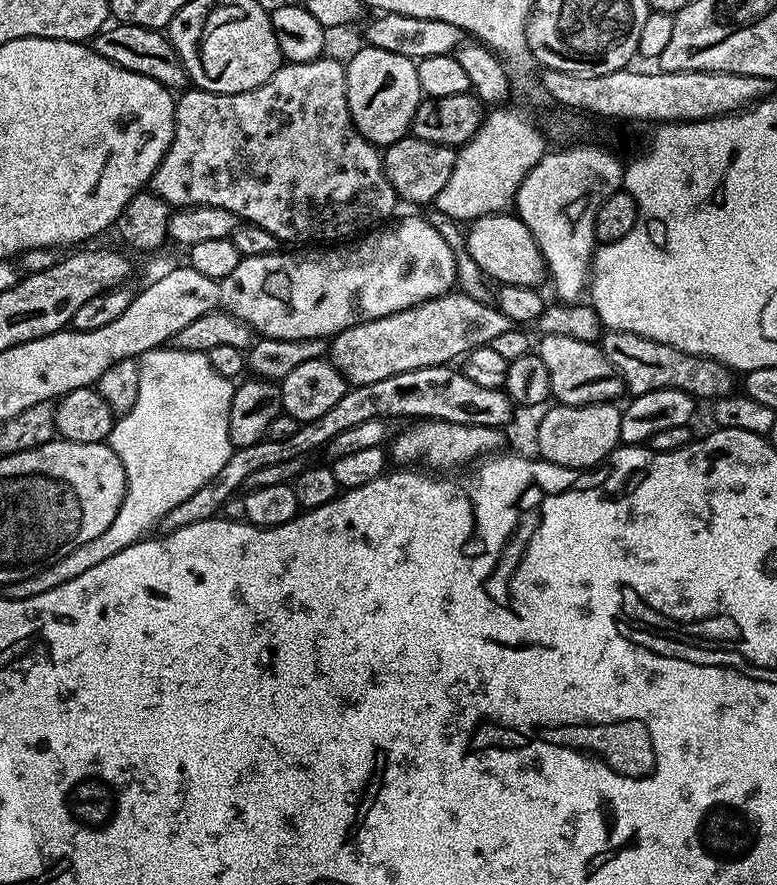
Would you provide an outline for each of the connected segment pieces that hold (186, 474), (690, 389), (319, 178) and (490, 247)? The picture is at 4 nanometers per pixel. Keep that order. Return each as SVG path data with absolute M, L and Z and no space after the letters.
M163 347L152 348L138 357L138 402L134 402L127 416L113 423L106 441L128 474L122 506L114 522L110 522L98 538L78 550L70 550L66 558L46 566L38 574L3 585L3 599L25 600L34 594L46 594L46 590L54 590L54 586L62 586L70 582L70 578L86 574L90 566L98 566L98 562L118 554L118 550L126 550L126 546L145 539L146 532L136 528L136 480L148 484L144 488L145 506L163 509L186 502L186 498L202 490L202 486L209 484L218 470L226 466L234 451L228 429L233 381L215 374L200 376L200 364L196 361L199 359L189 359L184 354L164 356L164 351Z
M605 331L599 346L609 362L616 367L618 375L624 379L625 389L632 396L641 396L650 390L673 388L695 396L700 402L716 402L733 391L733 369L705 356L686 354L674 346L642 338L633 332Z
M321 58L314 62L302 62L301 64L284 62L265 84L254 90L246 90L238 94L191 91L185 91L183 93L185 96L176 100L174 138L150 181L151 191L155 192L160 199L166 201L173 209L222 206L222 210L230 210L241 221L274 234L274 238L287 243L289 240L292 243L289 245L292 246L300 246L296 244L312 246L315 245L312 244L315 240L340 242L345 238L356 238L377 226L383 225L385 222L391 221L397 215L395 212L398 197L394 186L390 186L390 182L384 173L384 158L381 149L367 140L357 130L352 121L352 115L348 109L348 95L346 94L346 68L341 61Z
M495 212L492 216L480 216L471 221L468 228L468 256L489 276L497 280L497 285L517 284L527 288L536 288L540 283L545 283L546 269L543 254L539 250L538 242L532 237L530 230L523 224L516 214L508 212Z

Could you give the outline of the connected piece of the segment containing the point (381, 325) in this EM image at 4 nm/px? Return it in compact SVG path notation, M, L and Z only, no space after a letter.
M453 290L386 318L374 318L342 330L331 337L327 359L349 385L382 382L382 378L406 374L406 370L451 365L476 348L491 346L498 334L506 334L506 330L513 328L511 318L502 314L495 303L475 300L460 291Z

